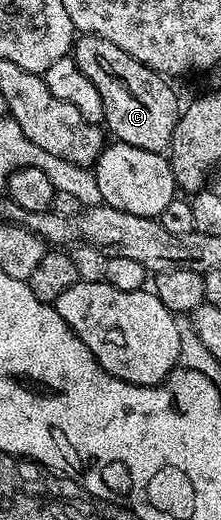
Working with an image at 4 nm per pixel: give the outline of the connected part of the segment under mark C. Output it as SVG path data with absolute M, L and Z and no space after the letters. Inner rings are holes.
M81 34L75 40L70 55L75 59L78 69L90 77L94 89L98 89L104 110L102 123L110 135L112 130L113 140L161 153L171 148L174 129L180 120L182 102L165 76L142 65L130 57L130 53L118 49L114 41L106 41L97 35Z

